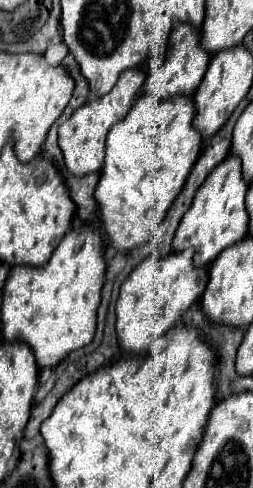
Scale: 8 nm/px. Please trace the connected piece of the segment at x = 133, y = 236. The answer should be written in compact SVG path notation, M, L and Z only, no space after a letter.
M139 97L125 119L107 133L107 155L101 169L95 201L101 211L107 241L117 251L129 251L155 237L159 223L181 193L191 167L195 165L203 137L193 127L195 107L191 97L155 101Z

